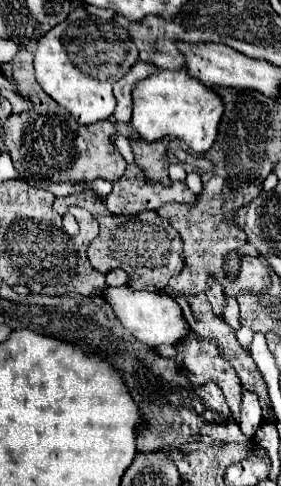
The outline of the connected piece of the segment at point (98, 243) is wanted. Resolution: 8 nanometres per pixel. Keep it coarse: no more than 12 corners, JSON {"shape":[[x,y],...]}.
{"shape":[[80,192],[80,206],[100,224],[90,264],[128,272],[136,290],[164,290],[182,272],[182,238],[158,212],[110,214]]}

